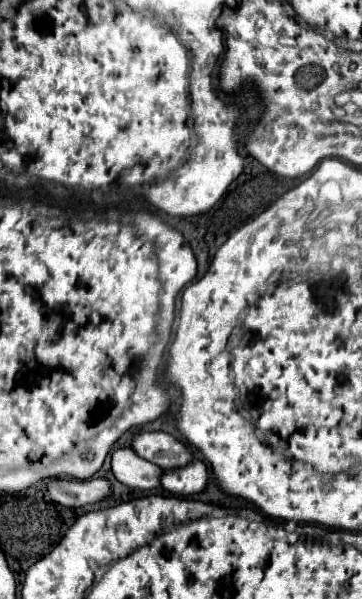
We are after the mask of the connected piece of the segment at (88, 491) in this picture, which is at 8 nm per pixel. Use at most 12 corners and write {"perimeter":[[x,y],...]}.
{"perimeter":[[106,478],[50,480],[52,502],[82,508],[110,496]]}

